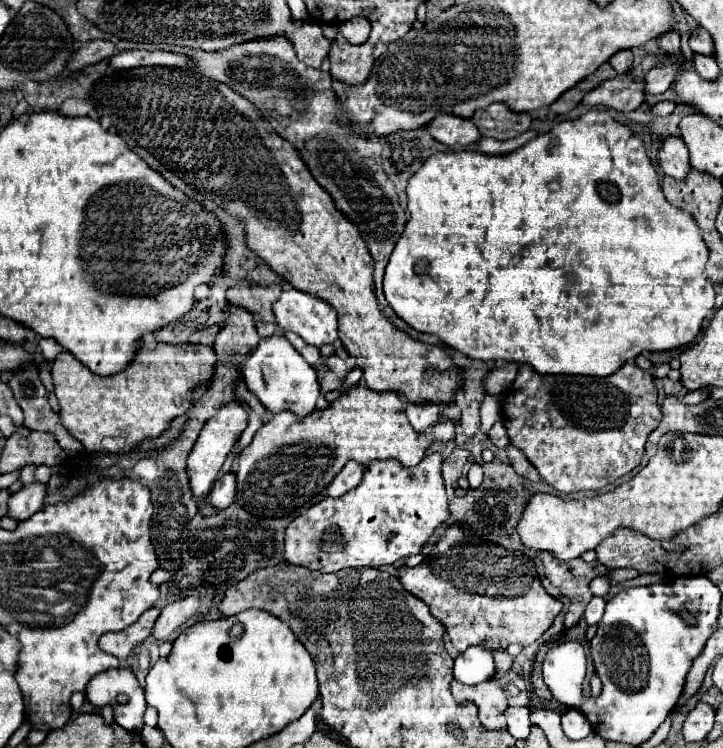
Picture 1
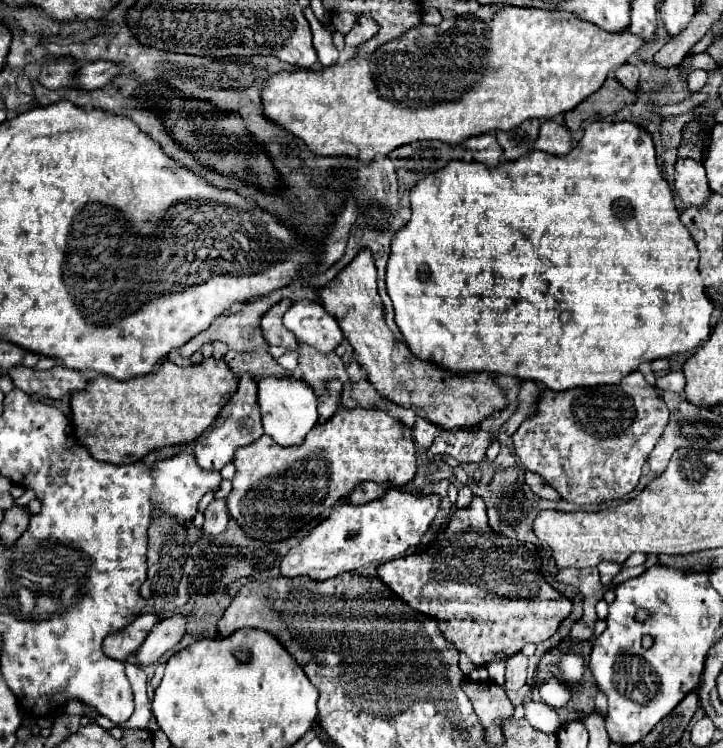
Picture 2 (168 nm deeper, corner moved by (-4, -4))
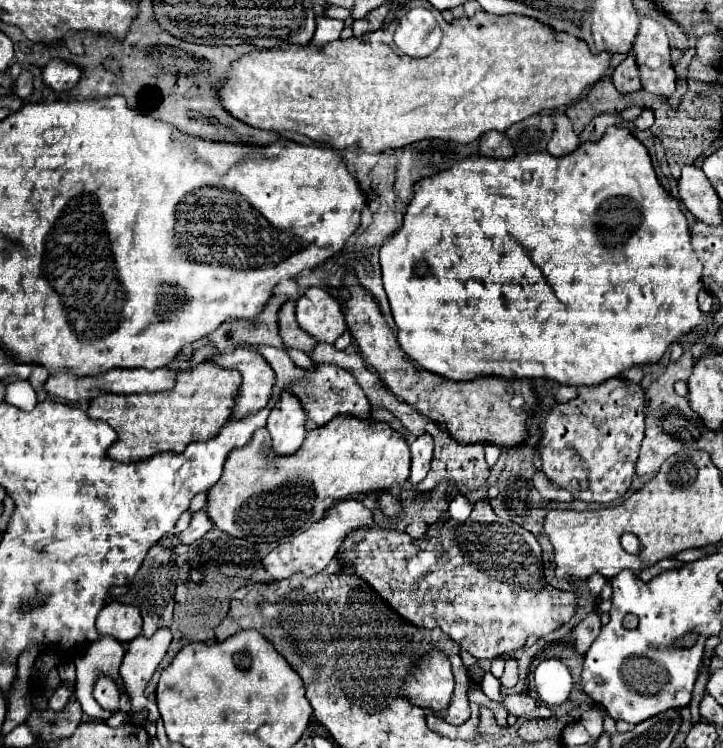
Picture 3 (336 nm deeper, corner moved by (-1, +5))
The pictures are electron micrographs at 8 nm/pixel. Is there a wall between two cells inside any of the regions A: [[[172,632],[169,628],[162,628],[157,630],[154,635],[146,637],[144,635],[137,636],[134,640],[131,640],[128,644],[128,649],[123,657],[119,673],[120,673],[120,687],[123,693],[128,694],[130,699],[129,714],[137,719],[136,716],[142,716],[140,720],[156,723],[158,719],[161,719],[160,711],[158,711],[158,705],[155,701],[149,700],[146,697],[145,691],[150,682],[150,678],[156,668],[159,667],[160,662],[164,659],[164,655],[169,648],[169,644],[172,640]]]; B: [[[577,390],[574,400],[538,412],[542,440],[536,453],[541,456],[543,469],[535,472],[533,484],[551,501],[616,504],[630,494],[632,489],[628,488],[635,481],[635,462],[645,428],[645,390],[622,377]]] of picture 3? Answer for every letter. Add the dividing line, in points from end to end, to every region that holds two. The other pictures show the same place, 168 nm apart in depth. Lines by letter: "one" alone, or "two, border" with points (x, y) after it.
A: one
B: two, border (542, 469), (548, 478), (563, 487), (575, 499)

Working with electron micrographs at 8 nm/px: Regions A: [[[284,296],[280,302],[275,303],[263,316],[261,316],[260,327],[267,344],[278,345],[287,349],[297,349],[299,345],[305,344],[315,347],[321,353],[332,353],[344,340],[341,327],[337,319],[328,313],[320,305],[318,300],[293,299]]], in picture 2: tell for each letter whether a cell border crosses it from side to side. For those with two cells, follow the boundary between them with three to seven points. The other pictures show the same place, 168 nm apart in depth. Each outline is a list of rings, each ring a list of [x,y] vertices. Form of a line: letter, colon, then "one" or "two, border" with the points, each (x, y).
A: two, border (294, 300), (282, 315), (281, 321), (299, 344)

